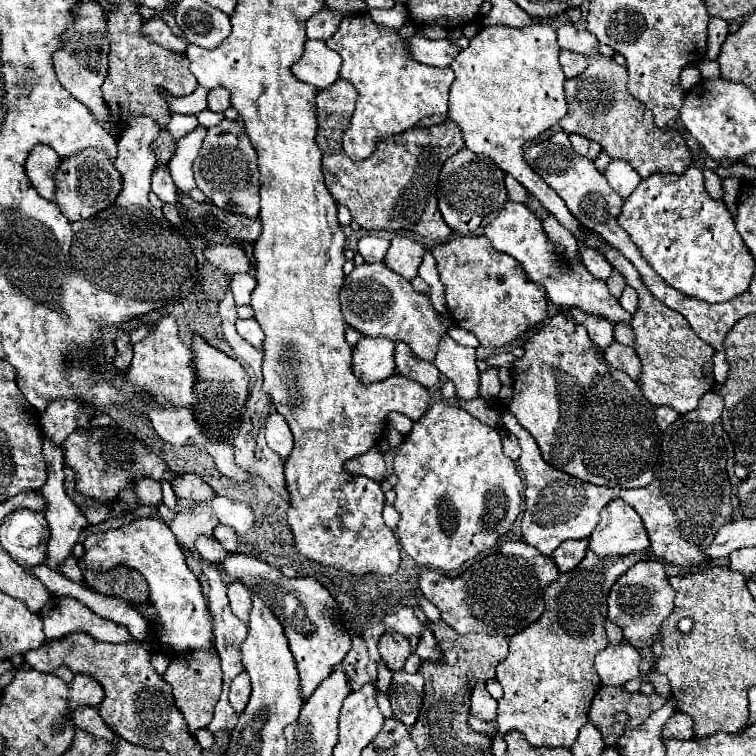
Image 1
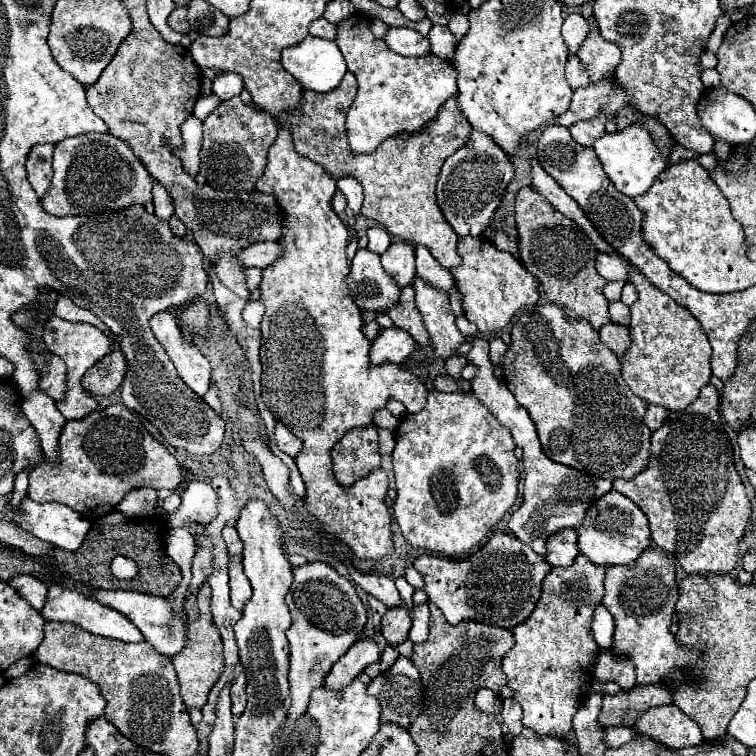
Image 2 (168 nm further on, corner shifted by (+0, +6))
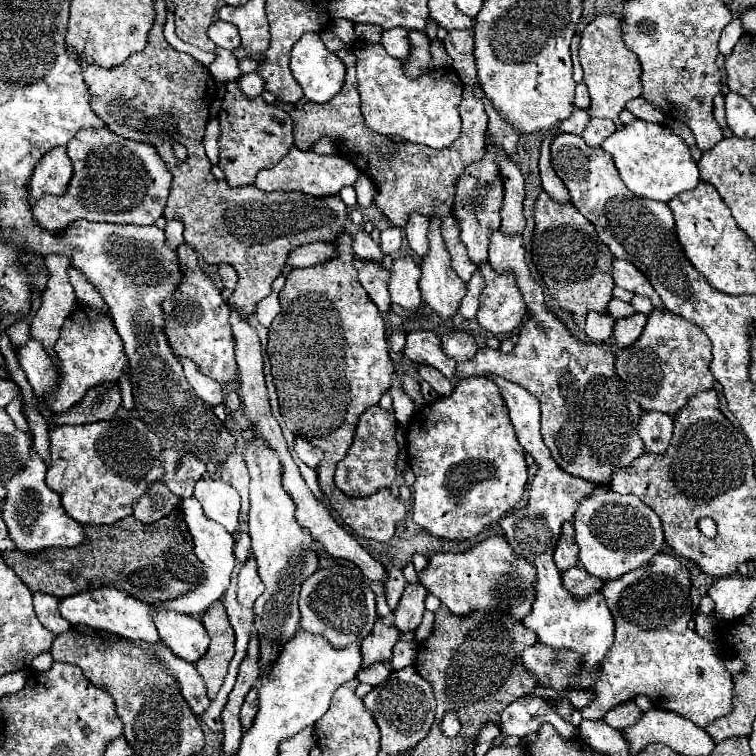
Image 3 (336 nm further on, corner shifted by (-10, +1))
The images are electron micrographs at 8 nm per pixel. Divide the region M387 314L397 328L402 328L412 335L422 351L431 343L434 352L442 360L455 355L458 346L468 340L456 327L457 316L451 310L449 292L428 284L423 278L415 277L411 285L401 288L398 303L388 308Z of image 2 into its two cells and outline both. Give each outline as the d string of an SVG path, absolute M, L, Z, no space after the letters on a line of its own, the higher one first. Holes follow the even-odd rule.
M415 277L411 284L415 292L415 304L428 329L434 352L440 359L457 353L458 346L468 338L456 327L456 315L451 310L449 292Z
M412 285L401 288L397 304L388 308L387 314L397 328L402 328L412 335L417 345L425 351L431 343L428 329L415 304L415 292Z

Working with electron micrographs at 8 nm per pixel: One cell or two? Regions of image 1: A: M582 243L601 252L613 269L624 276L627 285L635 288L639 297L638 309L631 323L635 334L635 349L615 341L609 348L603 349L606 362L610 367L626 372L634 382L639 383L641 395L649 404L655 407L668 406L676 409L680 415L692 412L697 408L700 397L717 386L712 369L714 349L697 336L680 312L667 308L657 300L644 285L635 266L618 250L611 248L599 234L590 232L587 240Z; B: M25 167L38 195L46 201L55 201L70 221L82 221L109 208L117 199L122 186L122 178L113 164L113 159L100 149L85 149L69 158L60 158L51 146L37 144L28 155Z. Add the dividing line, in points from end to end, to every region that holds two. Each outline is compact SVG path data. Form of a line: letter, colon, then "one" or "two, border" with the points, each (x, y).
A: two, border (635, 349), (640, 363), (640, 383)
B: two, border (63, 158), (54, 177), (55, 200)

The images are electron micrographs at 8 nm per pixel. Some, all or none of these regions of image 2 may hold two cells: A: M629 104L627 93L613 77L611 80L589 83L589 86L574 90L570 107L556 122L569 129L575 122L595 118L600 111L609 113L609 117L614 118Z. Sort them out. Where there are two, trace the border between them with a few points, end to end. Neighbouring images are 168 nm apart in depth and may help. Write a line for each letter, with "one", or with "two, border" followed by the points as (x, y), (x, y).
A: one

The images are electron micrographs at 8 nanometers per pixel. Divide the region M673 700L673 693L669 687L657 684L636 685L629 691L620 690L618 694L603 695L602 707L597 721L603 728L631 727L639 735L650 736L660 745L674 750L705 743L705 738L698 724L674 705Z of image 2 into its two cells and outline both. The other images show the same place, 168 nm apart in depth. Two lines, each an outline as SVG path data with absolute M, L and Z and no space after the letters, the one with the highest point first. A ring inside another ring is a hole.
M657 684L636 685L629 691L603 695L602 707L597 718L603 728L631 727L646 710L656 706L667 706L674 701L669 687Z
M674 703L646 710L631 728L674 750L705 743L698 724Z

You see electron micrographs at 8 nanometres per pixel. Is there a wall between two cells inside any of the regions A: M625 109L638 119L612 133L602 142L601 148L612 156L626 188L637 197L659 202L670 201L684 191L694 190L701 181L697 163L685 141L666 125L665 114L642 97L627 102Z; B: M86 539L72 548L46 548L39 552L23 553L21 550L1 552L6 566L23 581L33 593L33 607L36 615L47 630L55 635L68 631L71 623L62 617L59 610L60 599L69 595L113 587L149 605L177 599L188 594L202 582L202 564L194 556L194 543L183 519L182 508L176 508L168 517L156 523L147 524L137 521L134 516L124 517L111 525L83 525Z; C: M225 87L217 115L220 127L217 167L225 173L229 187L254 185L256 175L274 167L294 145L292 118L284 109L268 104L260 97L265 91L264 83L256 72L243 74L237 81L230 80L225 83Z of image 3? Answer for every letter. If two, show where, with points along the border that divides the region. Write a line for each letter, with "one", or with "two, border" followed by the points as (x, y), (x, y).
A: two, border (638, 119), (652, 121), (665, 123)
B: two, border (33, 594), (37, 590), (41, 590), (53, 594), (59, 599)
C: two, border (235, 81), (236, 86), (248, 98), (259, 97)

